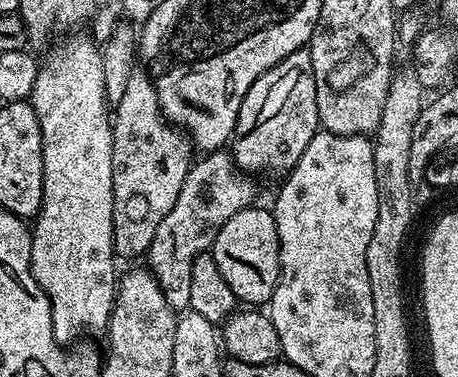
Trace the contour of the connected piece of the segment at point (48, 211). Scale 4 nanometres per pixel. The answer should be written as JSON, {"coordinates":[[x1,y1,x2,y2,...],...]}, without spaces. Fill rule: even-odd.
{"coordinates":[[72,34,69,40,64,40,60,45,57,46,56,49,53,50,52,53,49,54,45,60,42,60,40,64,40,69,38,70,38,78,34,82,34,90,32,91,30,97,30,103,32,105,32,109,34,110,34,114,38,118,38,126,42,130,42,170,44,171,44,197,42,198,42,206,40,207,40,215,35,217,34,227,31,229,32,234,32,253,30,254,30,262,32,263,32,273,34,274,34,278,38,282,38,286,42,286,42,290,48,296,48,301,50,302,50,306,52,307,52,329,54,330,54,338,57,340,61,346,68,346,73,343,77,338,75,336,80,336,83,332,96,332,99,330,107,329,108,319,112,317,112,305,116,303,116,289,118,287,118,271,116,272,116,263,118,263,117,255,116,255,116,247,114,246,114,242,112,239,114,238,114,222,112,219,114,218,114,186,112,185,112,121,110,119,110,105,106,96,106,85,105,79,103,78,103,70,102,70,102,60,103,54,101,52,101,45,97,43,95,39,91,35,85,34,85,36,76,36,80,34]]}

